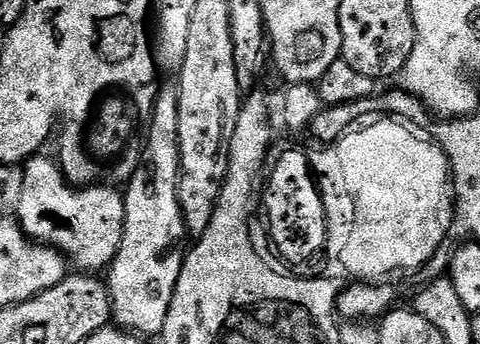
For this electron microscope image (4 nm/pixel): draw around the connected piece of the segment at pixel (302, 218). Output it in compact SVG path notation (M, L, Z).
M285 152L271 172L265 198L263 194L271 238L278 252L293 264L311 259L327 240L325 204L312 176L311 166L303 153Z

